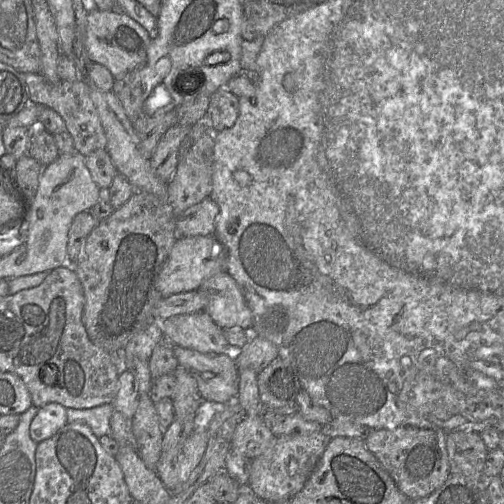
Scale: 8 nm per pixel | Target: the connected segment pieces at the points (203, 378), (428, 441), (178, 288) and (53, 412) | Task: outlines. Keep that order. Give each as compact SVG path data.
M173 346L178 366L186 369L195 379L202 401L229 403L234 401L239 391L239 371L232 355L203 354L195 350Z
M400 426L394 429L371 430L364 442L393 478L398 489L409 500L414 501L432 494L448 479L450 463L446 437L447 433L441 429Z
M213 235L184 237L176 241L160 270L156 289L162 297L197 290L207 279L225 272L223 248Z
M48 403L38 408L35 417L31 421L30 437L36 443L39 443L52 437L66 424L66 408L58 403Z

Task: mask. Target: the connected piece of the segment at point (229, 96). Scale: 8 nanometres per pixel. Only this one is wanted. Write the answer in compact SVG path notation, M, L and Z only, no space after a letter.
M220 88L210 95L207 113L216 132L233 126L239 115L239 101L230 90Z

